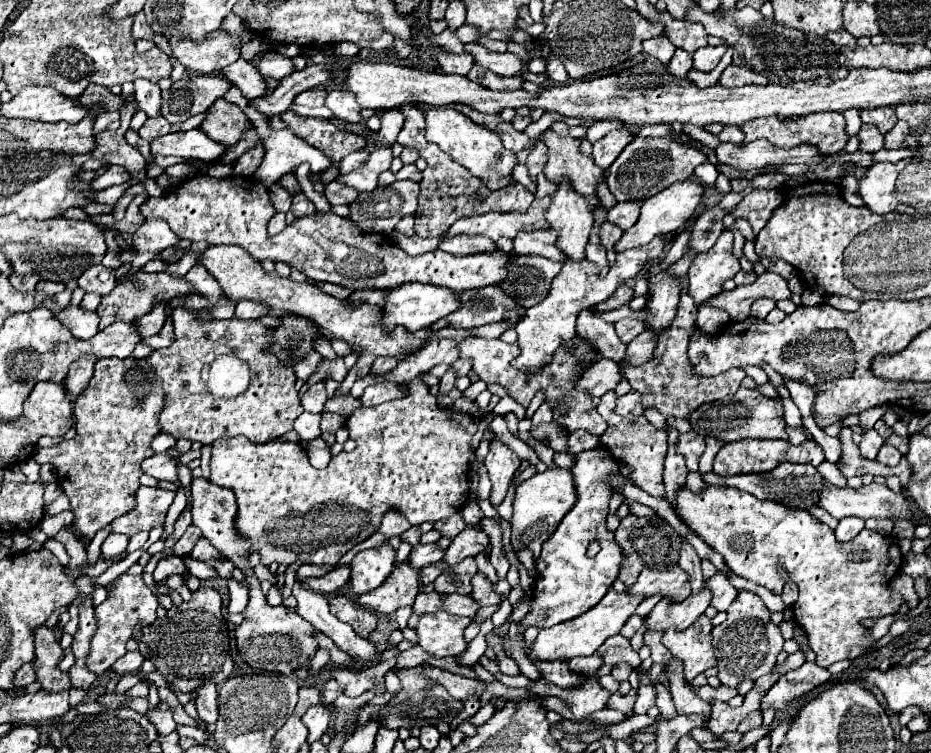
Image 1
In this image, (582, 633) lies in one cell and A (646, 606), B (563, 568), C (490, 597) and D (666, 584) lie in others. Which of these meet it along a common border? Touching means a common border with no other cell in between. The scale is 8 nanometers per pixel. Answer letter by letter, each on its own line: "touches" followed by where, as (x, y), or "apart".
A: touches (638, 604)
B: touches (578, 615)
C: apart
D: touches (635, 594)

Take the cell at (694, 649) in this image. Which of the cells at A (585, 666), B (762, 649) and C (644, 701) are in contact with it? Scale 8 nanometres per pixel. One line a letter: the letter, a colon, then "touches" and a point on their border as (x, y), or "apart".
A: apart
B: touches (713, 646)
C: apart

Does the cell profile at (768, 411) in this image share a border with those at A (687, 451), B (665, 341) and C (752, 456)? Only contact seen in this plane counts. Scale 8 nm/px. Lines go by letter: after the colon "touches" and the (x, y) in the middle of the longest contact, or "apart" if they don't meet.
A: touches (698, 433)
B: touches (713, 401)
C: touches (755, 438)

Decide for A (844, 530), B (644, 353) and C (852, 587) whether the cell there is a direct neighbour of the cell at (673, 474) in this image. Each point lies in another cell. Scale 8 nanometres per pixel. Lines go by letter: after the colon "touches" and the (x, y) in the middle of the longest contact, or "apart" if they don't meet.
A: apart
B: apart
C: touches (674, 493)

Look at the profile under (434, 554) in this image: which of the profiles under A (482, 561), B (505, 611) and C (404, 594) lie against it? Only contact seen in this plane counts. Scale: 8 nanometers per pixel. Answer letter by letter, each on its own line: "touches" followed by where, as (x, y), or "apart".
A: apart
B: apart
C: touches (411, 566)

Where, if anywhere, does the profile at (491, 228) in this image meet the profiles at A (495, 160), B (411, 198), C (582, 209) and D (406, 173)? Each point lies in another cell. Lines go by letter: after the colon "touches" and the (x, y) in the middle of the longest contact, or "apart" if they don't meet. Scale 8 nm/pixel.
A: apart
B: apart
C: touches (545, 212)
D: apart

